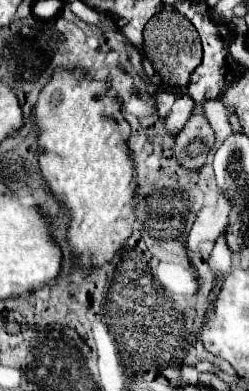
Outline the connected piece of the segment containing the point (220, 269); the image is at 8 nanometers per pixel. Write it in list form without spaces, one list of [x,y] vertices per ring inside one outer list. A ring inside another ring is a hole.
[[[223,232],[223,236],[215,242],[215,248],[213,248],[211,258],[209,258],[209,266],[211,266],[211,270],[213,270],[215,274],[227,276],[231,264],[233,264],[233,252],[229,252],[227,238],[225,238],[225,232]]]

